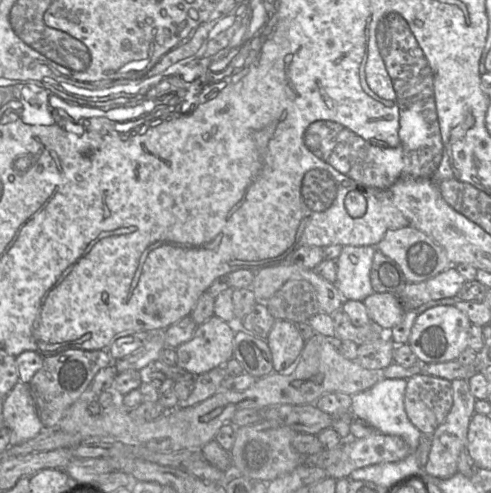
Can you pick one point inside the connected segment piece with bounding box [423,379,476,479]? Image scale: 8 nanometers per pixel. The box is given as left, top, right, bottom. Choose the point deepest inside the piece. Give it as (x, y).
(450, 438)

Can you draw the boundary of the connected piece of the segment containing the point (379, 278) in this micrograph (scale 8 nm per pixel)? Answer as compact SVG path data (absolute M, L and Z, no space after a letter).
M376 249L370 270L371 286L376 293L399 293L407 285L400 266L390 257Z

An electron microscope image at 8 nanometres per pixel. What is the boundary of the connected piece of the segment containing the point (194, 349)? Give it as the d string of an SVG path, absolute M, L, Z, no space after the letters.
M213 315L197 326L190 340L176 348L176 365L194 376L224 366L234 355L236 327Z

